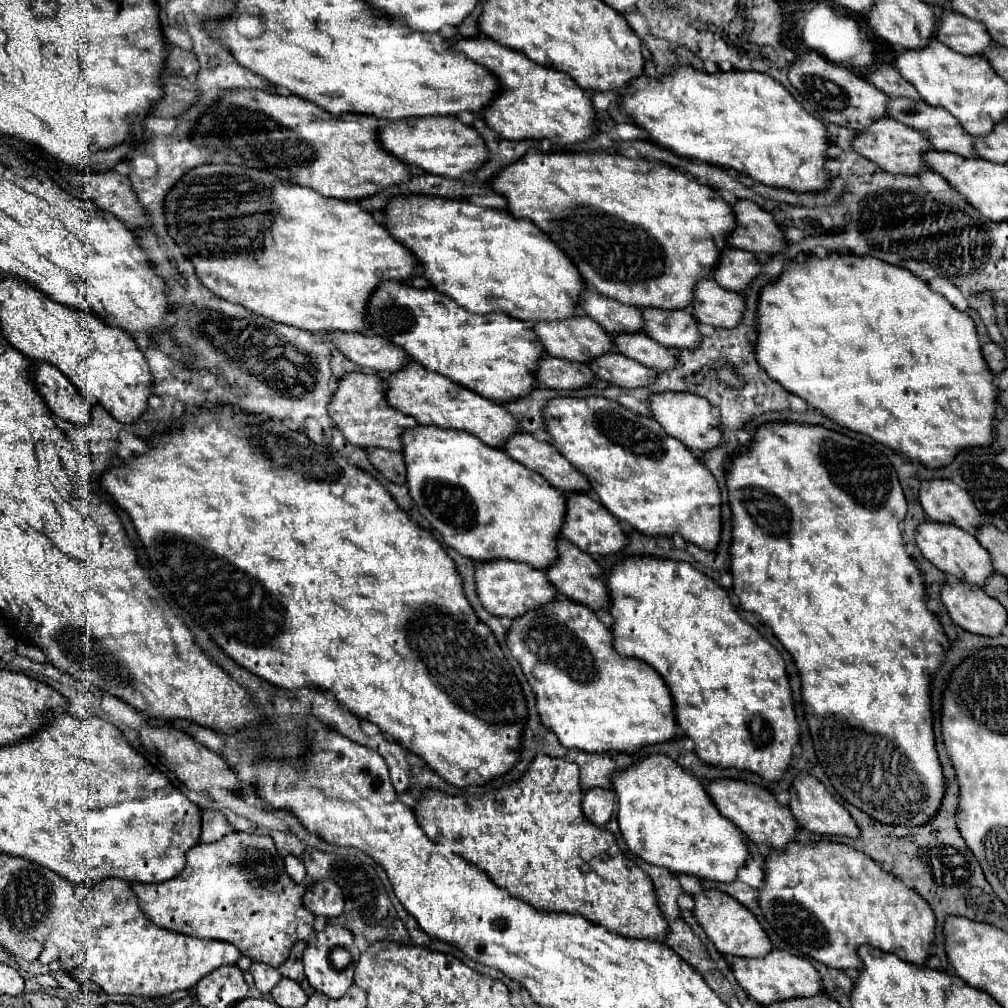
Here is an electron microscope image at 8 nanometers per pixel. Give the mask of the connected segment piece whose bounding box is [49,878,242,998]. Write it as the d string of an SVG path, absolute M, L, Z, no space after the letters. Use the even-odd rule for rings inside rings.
M106 878L94 884L90 890L81 885L81 900L84 902L74 902L74 894L72 894L72 898L62 906L60 924L50 926L50 940L56 942L56 946L60 948L58 960L49 965L50 971L62 969L79 984L92 980L110 996L148 996L148 998L170 996L178 990L194 988L206 974L214 972L218 966L222 964L234 966L242 958L242 952L228 942L190 938L154 926L148 918L142 916L138 908L138 900L126 880Z

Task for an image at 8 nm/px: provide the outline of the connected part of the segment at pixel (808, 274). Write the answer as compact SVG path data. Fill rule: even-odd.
M832 252L824 258L818 258L816 254L806 256L804 264L798 266L794 262L788 262L784 272L774 280L768 282L758 296L758 338L756 338L756 360L764 368L764 372L774 378L784 390L798 394L802 400L806 400L816 410L824 412L828 418L832 418L836 424L850 428L854 432L866 434L872 440L892 448L894 452L900 452L908 456L910 460L920 460L928 468L940 468L952 462L952 458L960 452L960 448L972 448L972 446L988 446L994 438L992 426L994 426L994 406L996 406L996 388L992 384L992 372L988 370L982 352L980 352L980 340L974 328L972 318L966 312L956 310L948 300L944 300L940 294L932 292L920 278L916 278L910 270L886 264L872 256L856 256L856 254L840 254Z

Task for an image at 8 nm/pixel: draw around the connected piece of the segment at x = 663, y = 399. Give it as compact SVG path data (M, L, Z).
M658 392L652 394L648 402L652 418L666 430L666 434L672 434L672 438L678 438L684 446L692 448L694 452L706 452L720 442L720 420L716 414L712 414L712 406L706 398L696 394Z

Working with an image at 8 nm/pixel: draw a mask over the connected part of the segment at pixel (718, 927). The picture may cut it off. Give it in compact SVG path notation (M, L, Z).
M708 888L692 898L694 898L694 910L692 910L694 918L702 926L704 934L716 946L718 952L728 954L728 956L742 956L742 958L760 958L770 952L772 944L766 932L762 930L762 926L758 924L758 920L732 896L716 888Z

